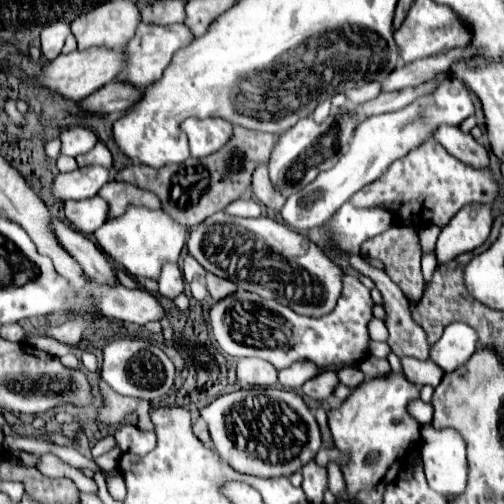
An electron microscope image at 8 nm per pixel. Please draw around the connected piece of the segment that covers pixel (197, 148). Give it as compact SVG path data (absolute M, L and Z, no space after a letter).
M188 118L182 122L180 130L186 132L194 158L210 156L226 144L228 136L232 136L232 124L224 118Z

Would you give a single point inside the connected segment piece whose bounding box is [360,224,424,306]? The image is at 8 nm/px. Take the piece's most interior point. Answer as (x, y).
(399, 249)

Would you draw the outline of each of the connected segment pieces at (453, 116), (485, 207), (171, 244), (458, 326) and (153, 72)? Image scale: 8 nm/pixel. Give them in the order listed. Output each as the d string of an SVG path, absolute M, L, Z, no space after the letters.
M450 78L432 96L424 96L424 100L416 100L416 104L410 104L408 108L362 120L356 126L356 136L352 138L348 152L334 168L318 174L314 182L288 198L288 202L284 204L284 212L280 212L282 220L296 232L306 232L310 228L328 224L338 208L348 202L358 190L378 180L394 160L406 156L412 148L418 148L422 142L426 142L432 136L432 128L438 128L440 124L460 126L472 114L474 102L470 90L464 86L462 80Z
M490 204L464 206L440 232L436 242L438 264L484 244L494 222Z
M130 204L126 212L118 218L108 220L94 232L98 246L124 270L138 278L156 278L160 274L162 262L178 262L178 256L188 240L190 230L168 216L168 212L160 206L156 210L146 206Z
M452 322L446 326L442 338L432 346L432 362L444 372L452 372L464 364L478 346L478 334L466 322Z
M140 24L136 36L126 44L128 50L128 68L118 76L120 80L128 80L130 84L148 88L150 84L162 78L162 72L172 62L174 54L186 48L194 40L194 34L186 24L170 24L170 26L156 26L156 24Z

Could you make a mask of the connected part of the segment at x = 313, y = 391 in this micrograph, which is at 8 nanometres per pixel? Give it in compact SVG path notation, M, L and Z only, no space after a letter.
M326 370L320 376L304 382L300 386L300 392L306 394L306 396L310 396L310 398L314 398L314 400L324 400L324 398L328 398L332 394L332 390L334 390L336 384L338 384L336 372L334 370Z

